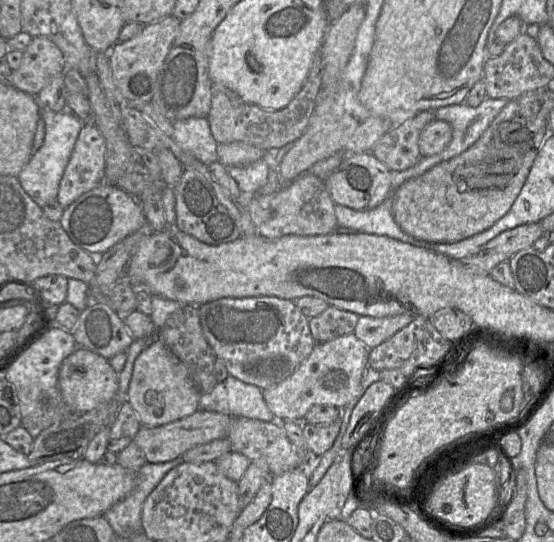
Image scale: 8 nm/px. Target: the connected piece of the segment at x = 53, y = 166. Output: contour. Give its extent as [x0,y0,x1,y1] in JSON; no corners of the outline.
[18,105,84,208]

